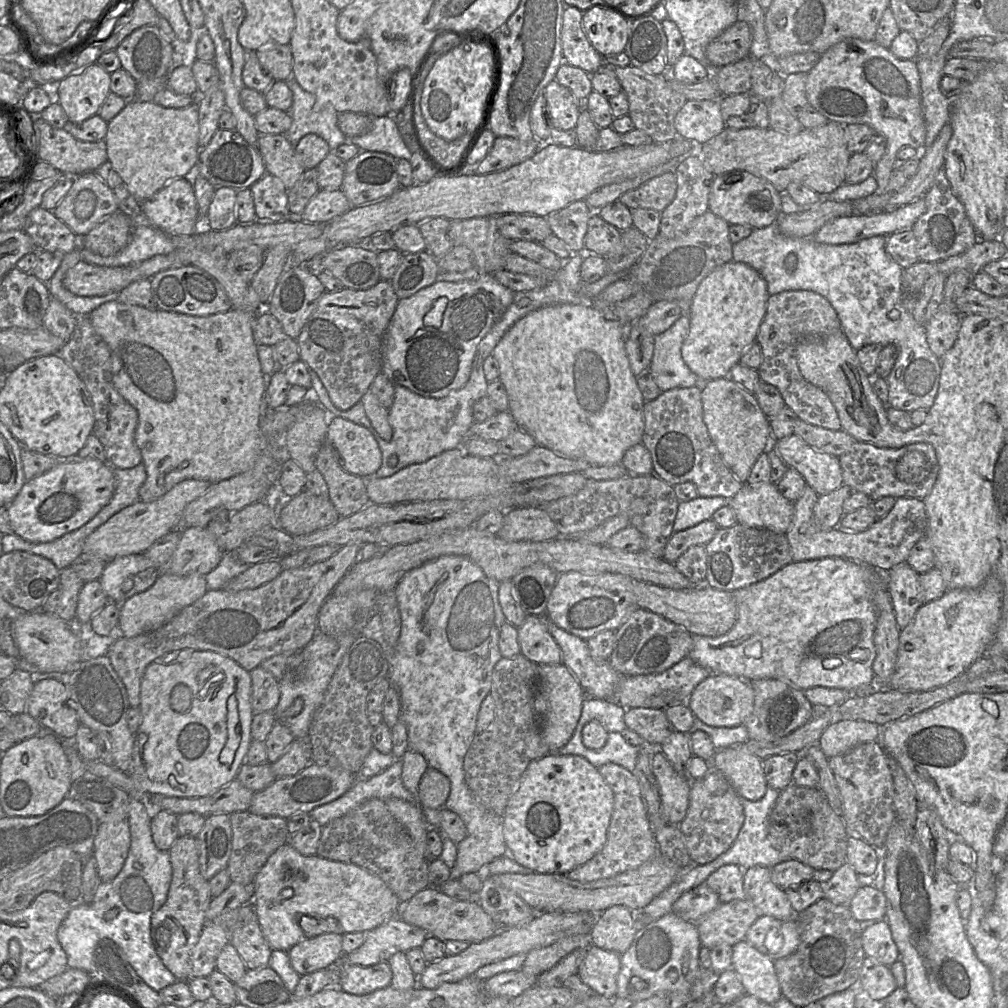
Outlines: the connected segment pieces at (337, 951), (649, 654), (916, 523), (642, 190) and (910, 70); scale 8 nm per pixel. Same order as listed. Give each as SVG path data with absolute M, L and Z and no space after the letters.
M338 925L331 929L322 929L325 934L312 934L288 951L291 966L300 976L332 968L339 961L344 954L343 935L334 932L336 928Z
M642 608L634 609L615 632L616 642L609 663L616 671L624 676L660 673L688 656L693 643L693 635L685 628Z
M806 486L799 499L794 502L792 522L785 534L792 562L838 557L854 560L887 573L895 565L906 562L913 546L925 535L926 511L921 499L896 498L892 509L863 532L848 532L840 528L818 529L813 522L817 499L817 493L810 486Z
M668 171L628 190L618 200L630 209L653 209L661 213L675 198L676 189L676 175Z
M847 38L820 55L816 65L807 73L805 89L809 105L828 121L843 126L865 124L885 137L885 151L871 175L877 181L874 194L888 193L893 163L902 147L910 146L920 153L925 148L920 74L915 60L899 59L874 40Z

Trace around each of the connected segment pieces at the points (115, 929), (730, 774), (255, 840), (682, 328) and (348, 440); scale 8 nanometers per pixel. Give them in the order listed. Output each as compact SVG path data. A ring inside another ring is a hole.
M131 797L128 813L131 843L122 869L114 879L100 882L91 903L79 901L72 904L71 910L57 930L57 938L67 955L67 966L88 973L96 973L94 951L97 943L104 937L111 938L122 949L137 975L149 987L159 992L177 981L157 955L150 931L152 914L167 898L172 880L172 866L169 851L158 849L153 841L151 818L149 801ZM114 907L119 908L118 915L106 920L105 914Z
M726 747L715 752L711 768L721 773L741 797L758 801L766 793L762 760L756 755Z
M248 811L230 814L232 827L232 851L227 870L232 882L252 885L258 871L268 858L281 846L289 842L287 819L278 816L259 816Z
M681 315L670 328L654 336L654 350L649 370L659 389L693 387L700 383L681 356L681 347L689 331L689 318Z
M335 416L329 418L326 441L338 453L345 471L363 479L371 478L382 464L382 452L364 426Z

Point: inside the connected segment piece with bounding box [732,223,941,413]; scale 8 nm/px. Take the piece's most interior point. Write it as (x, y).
(861, 281)

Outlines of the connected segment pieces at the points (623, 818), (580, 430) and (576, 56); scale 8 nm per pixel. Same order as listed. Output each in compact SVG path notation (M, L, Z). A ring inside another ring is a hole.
M606 763L599 771L614 794L614 807L603 848L583 865L567 873L568 878L579 882L592 882L610 878L635 869L656 856L658 845L647 818L646 803L636 775L616 763Z
M557 304L531 311L515 322L503 335L493 350L492 355L499 364L499 379L503 383L509 401L509 412L519 429L530 434L537 445L546 447L564 457L580 459L590 466L612 466L620 464L625 452L632 446L641 443L644 431L643 406L645 400L638 388L625 350L627 327L617 321L607 320L601 312L589 304Z
M566 6L561 28L563 63L594 74L602 68L604 58L588 41L582 26L583 12Z

